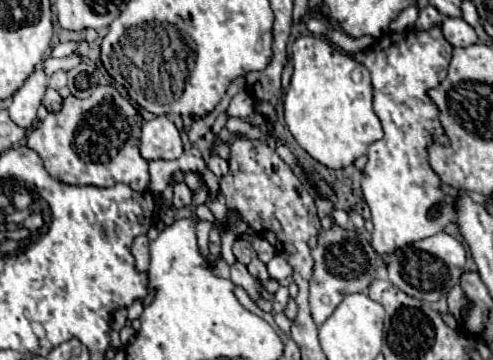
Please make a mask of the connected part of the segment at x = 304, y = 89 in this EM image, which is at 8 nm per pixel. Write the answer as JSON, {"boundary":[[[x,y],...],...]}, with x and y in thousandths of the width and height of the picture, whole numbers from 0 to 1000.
{"boundary":[[[604,106],[584,133],[596,200],[576,256],[576,333],[596,389],[669,472],[710,461],[746,422],[746,406],[779,378],[755,306],[751,200],[706,156],[686,150],[657,106]]]}

